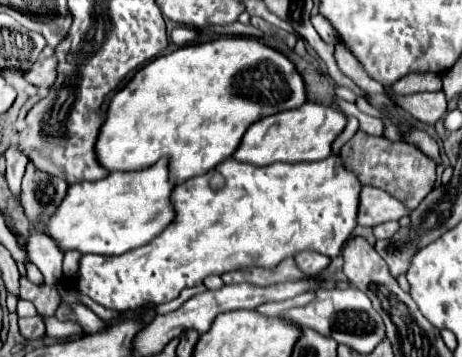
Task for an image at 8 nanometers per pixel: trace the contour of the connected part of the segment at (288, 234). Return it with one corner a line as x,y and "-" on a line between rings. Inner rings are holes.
330,156
330,158
326,158
326,160
320,160
320,162
298,162
298,164
270,164
270,166
264,166
264,168
258,168
258,166
252,166
252,164
242,164
242,162
236,162
236,160
232,160
232,158
228,158
228,160
224,160
224,162
220,162
220,164
218,164
218,166
216,166
216,168
214,168
214,170
210,170
210,172
206,172
206,174
202,174
202,176
196,176
196,178
192,178
192,180
186,180
186,182
184,182
184,184
178,184
178,186
176,186
176,188
174,188
174,190
172,190
172,196
170,196
170,200
172,200
172,206
174,206
174,212
176,212
176,216
174,216
174,220
172,220
172,224
168,224
168,228
164,228
164,232
160,232
160,236
156,236
156,238
154,238
154,240
152,240
152,242
148,242
148,244
146,244
146,246
144,246
144,248
136,248
136,250
132,250
132,252
126,252
126,254
124,254
124,256
82,256
82,258
80,258
80,264
78,264
78,274
76,274
76,276
74,276
74,278
70,278
70,280
68,280
68,286
70,286
70,288
72,288
72,290
76,290
76,292
80,292
80,294
84,294
84,296
88,296
88,298
92,298
92,300
94,300
94,302
98,302
98,304
100,304
100,306
104,306
104,308
114,308
114,310
118,310
118,312
124,312
124,310
132,310
132,308
138,308
138,306
142,306
142,304
148,304
148,302
152,302
152,304
162,304
162,302
168,302
168,300
174,300
174,298
176,298
176,296
178,296
178,294
180,294
180,292
182,292
182,290
184,290
184,288
192,288
192,286
200,286
200,284
202,284
202,282
204,282
204,278
206,278
206,276
210,276
210,274
218,274
218,276
222,276
222,274
224,274
224,272
232,272
232,270
244,270
244,268
254,268
254,266
258,266
258,268
268,268
268,270
272,270
272,268
274,268
274,266
276,266
276,264
280,264
280,262
282,262
282,260
284,260
284,258
290,258
290,256
296,256
296,252
304,252
304,250
314,250
314,252
320,252
320,254
326,254
326,256
330,256
330,258
336,258
336,256
338,256
338,254
340,254
340,248
342,248
342,244
344,244
344,240
348,240
348,238
350,238
350,236
352,236
352,230
354,230
354,228
356,228
356,210
358,210
358,194
360,194
360,180
358,180
358,178
356,178
356,176
354,176
354,174
352,174
352,172
348,172
348,170
346,170
346,168
342,168
342,164
340,164
340,156
-
214,170
216,170
216,172
220,172
220,174
222,174
222,178
224,178
224,186
220,186
220,188
212,188
212,184
210,184
210,176
212,176
212,172
214,172

